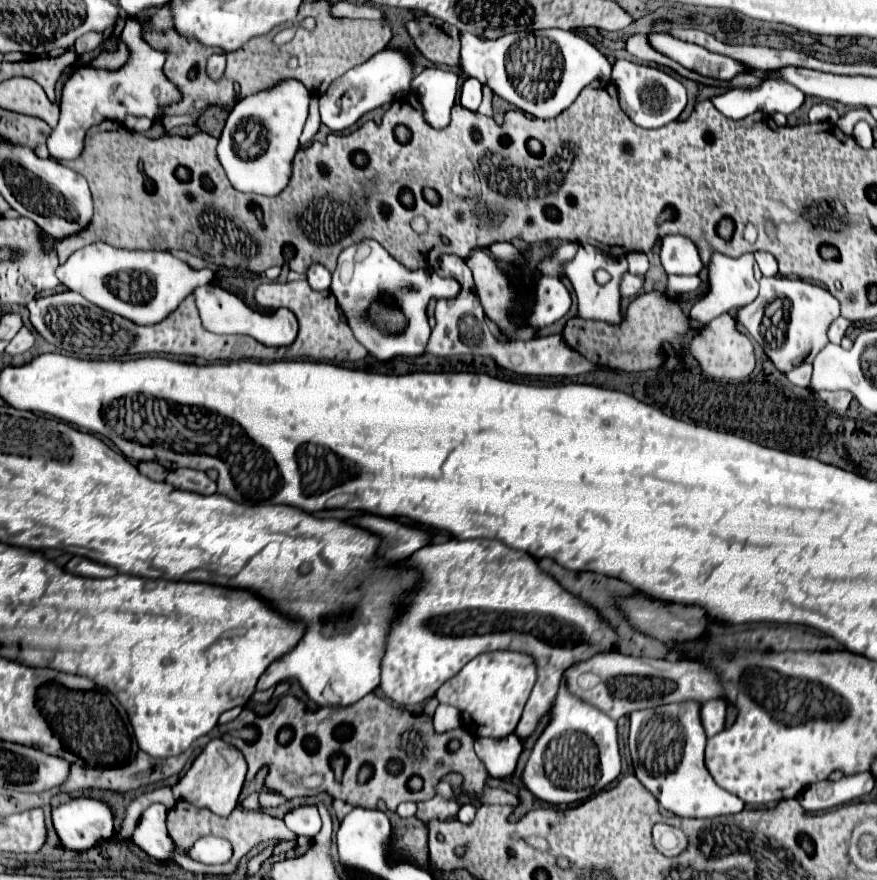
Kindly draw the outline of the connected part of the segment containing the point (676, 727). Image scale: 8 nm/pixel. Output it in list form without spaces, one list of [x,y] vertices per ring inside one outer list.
[[[680,702],[632,712],[628,746],[636,778],[656,796],[664,810],[684,818],[712,818],[742,812],[744,802],[722,790],[704,764],[706,738],[704,726],[700,724],[700,704]]]

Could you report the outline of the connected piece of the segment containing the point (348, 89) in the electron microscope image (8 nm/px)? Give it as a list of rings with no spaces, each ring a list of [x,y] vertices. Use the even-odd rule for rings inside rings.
[[[382,50],[376,56],[372,56],[368,62],[348,70],[344,76],[334,80],[326,94],[320,96],[320,116],[322,122],[332,132],[342,132],[358,122],[358,118],[386,102],[394,102],[400,96],[408,94],[410,82],[412,82],[414,68],[410,60],[398,52],[398,50]]]

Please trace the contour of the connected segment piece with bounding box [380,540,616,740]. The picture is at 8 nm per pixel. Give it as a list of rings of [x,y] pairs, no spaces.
[[[448,540],[444,544],[430,544],[414,552],[400,566],[406,570],[416,570],[420,578],[408,592],[408,602],[400,604],[400,614],[392,618],[386,640],[386,654],[382,658],[380,688],[386,696],[392,696],[390,700],[398,706],[412,706],[432,698],[446,680],[456,676],[456,672],[460,672],[472,658],[482,652],[528,652],[536,660],[538,682],[514,730],[520,740],[528,740],[538,730],[542,718],[550,714],[558,696],[562,672],[600,650],[614,648],[616,634],[588,604],[568,594],[554,578],[544,574],[530,554],[512,550],[498,540]]]

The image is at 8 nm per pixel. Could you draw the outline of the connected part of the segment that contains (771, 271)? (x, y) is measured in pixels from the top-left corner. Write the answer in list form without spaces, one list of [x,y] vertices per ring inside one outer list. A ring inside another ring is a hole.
[[[758,256],[758,260],[758,266],[760,266],[760,270],[762,270],[764,276],[776,276],[778,274],[778,262],[774,260],[774,256],[764,258]],[[765,258],[768,260],[765,260]],[[760,259],[764,259],[764,261],[760,261]]]

